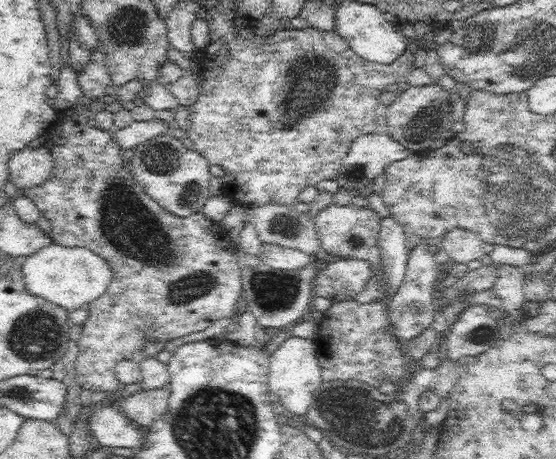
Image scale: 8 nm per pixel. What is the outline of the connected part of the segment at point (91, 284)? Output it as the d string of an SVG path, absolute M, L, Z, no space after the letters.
M51 242L26 257L21 265L21 277L28 294L40 296L44 301L54 302L71 313L83 309L87 302L106 292L112 278L112 269L103 258L87 248L82 246L68 248Z

